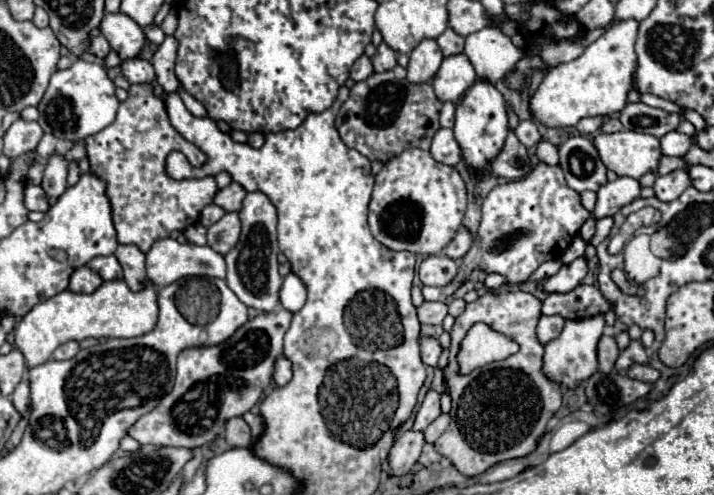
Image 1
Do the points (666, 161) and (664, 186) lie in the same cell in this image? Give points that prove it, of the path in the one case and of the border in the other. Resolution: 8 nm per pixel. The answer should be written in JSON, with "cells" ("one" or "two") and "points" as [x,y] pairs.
{"cells":"two","points":[[658,175],[670,174],[673,173],[675,170],[680,169],[688,170]]}

